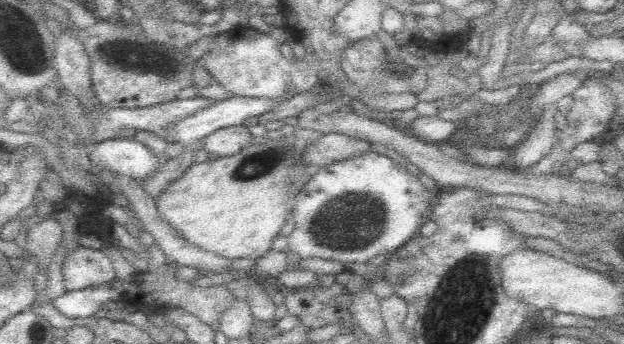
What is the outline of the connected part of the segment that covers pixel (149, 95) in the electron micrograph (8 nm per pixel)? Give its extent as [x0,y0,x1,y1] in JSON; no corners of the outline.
[74,19,193,109]

